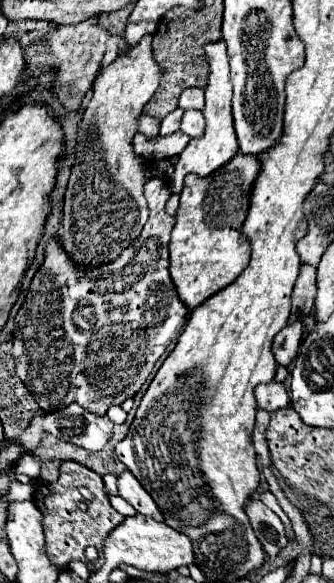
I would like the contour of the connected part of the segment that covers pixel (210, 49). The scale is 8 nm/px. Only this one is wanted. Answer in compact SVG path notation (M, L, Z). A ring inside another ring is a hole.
M221 40L209 42L205 46L205 60L209 64L209 82L205 86L205 106L203 106L203 116L205 116L205 132L199 138L191 138L187 148L179 154L179 160L175 164L175 172L171 174L171 192L179 194L183 188L183 178L189 172L195 172L199 176L207 176L219 166L227 164L237 152L237 136L233 128L233 116L231 116L231 82L229 82L229 58L227 58L227 44Z

